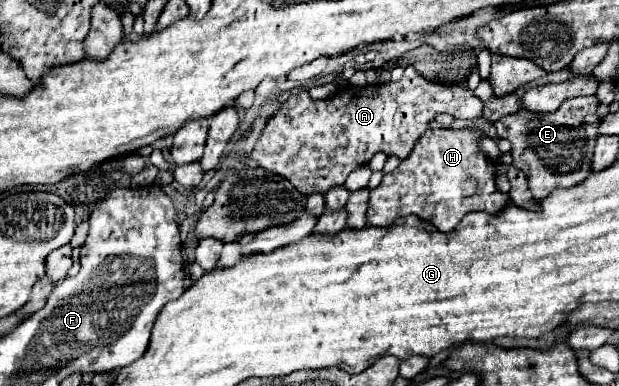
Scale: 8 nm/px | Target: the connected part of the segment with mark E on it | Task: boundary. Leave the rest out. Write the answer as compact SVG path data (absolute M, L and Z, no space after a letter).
M583 96L563 102L553 114L519 110L517 114L503 116L493 124L497 136L511 142L513 166L525 174L533 198L545 198L553 188L577 186L593 172L591 158L601 122L597 116L599 104L597 96Z

